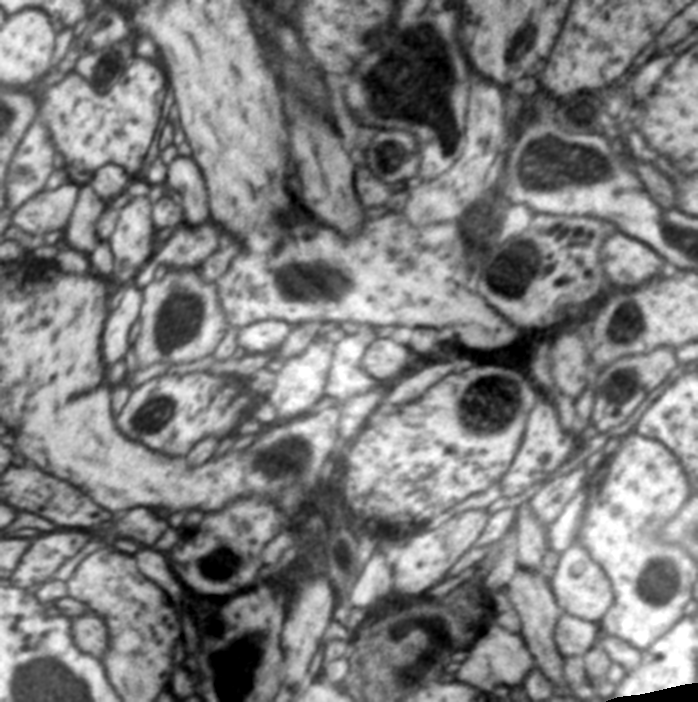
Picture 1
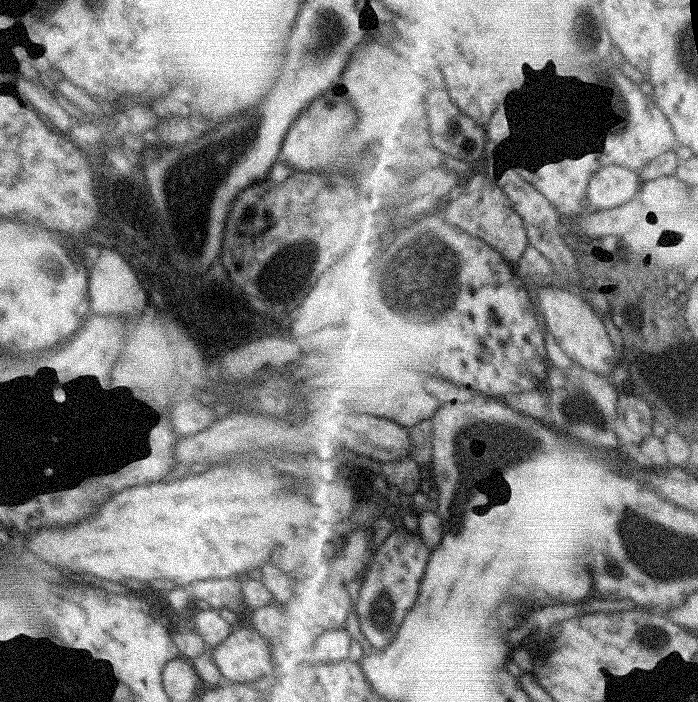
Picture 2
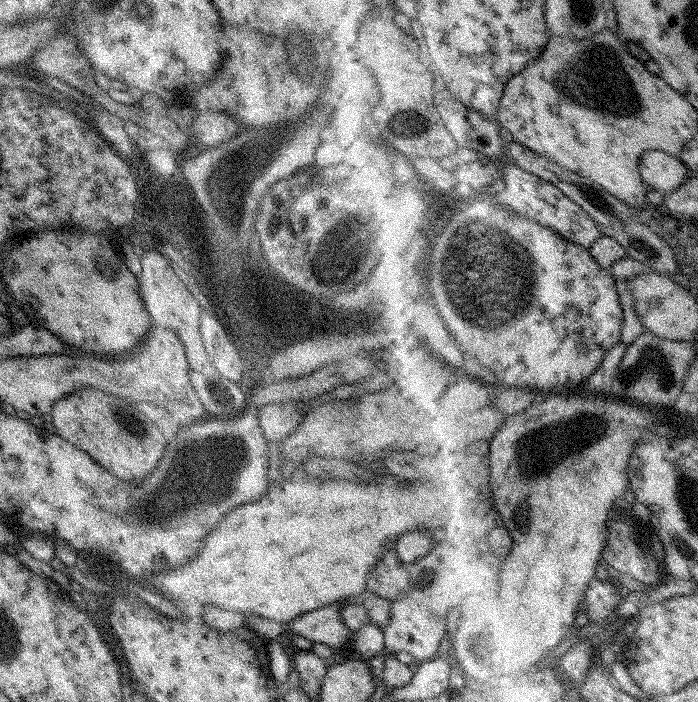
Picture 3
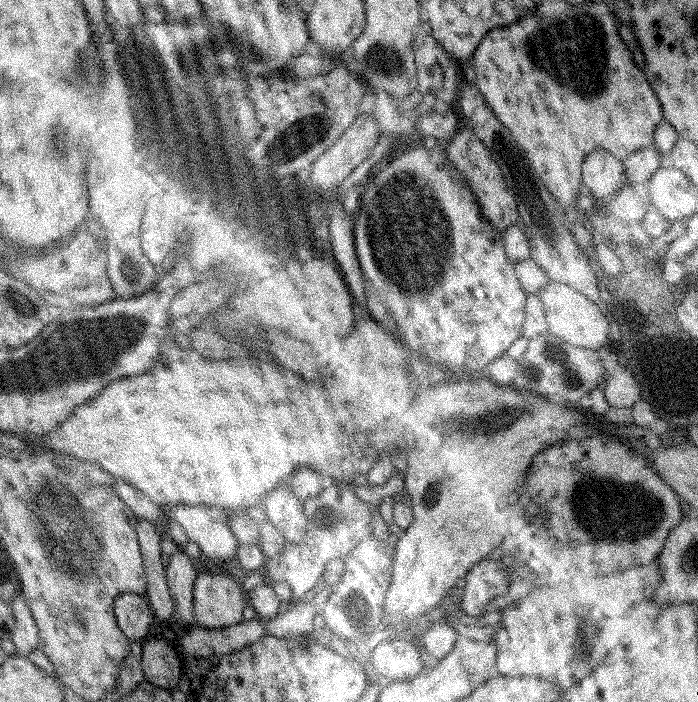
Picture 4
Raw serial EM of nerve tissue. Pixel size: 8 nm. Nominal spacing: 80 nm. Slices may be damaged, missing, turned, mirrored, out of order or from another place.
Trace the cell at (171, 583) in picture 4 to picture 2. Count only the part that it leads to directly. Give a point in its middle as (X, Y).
(213, 629)

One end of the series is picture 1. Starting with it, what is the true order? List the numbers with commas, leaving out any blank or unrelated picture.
1, 2, 3, 4

